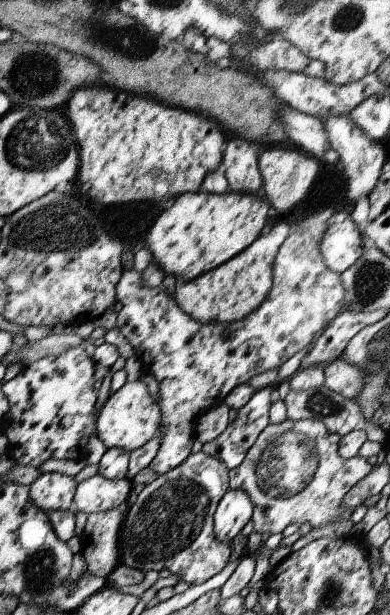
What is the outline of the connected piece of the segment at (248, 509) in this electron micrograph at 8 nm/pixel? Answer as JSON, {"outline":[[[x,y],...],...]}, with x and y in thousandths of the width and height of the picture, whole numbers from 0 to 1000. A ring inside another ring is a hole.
{"outline":[[[615,795],[582,797],[549,834],[549,872],[562,880],[597,880],[646,846],[651,821]]]}

